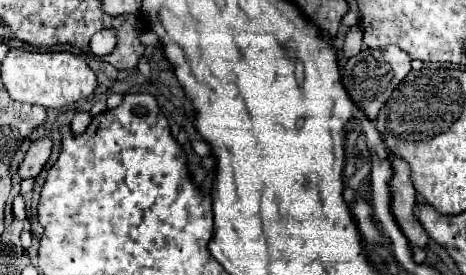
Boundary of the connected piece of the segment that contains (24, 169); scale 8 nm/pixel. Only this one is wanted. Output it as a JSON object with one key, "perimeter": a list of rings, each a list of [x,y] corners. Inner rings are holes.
{"perimeter":[[[42,137],[42,139],[34,141],[30,145],[30,149],[26,151],[22,163],[18,165],[20,179],[32,179],[32,177],[36,177],[42,171],[42,167],[46,165],[48,157],[50,157],[50,149],[52,149],[50,137]]]}

